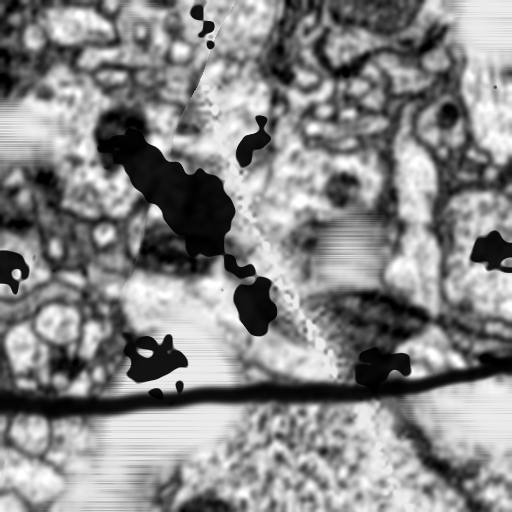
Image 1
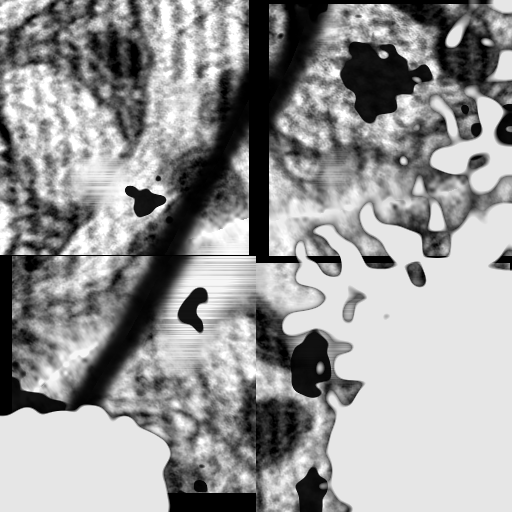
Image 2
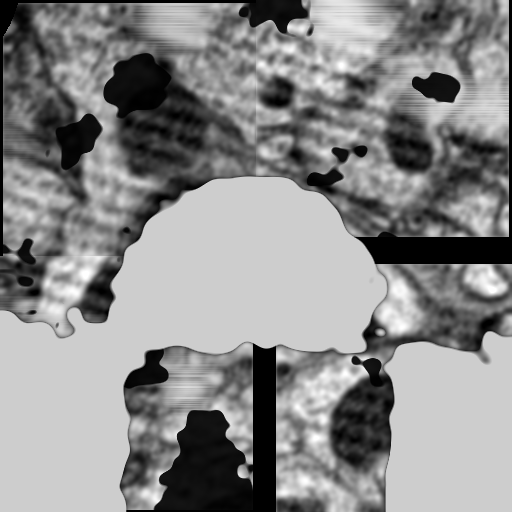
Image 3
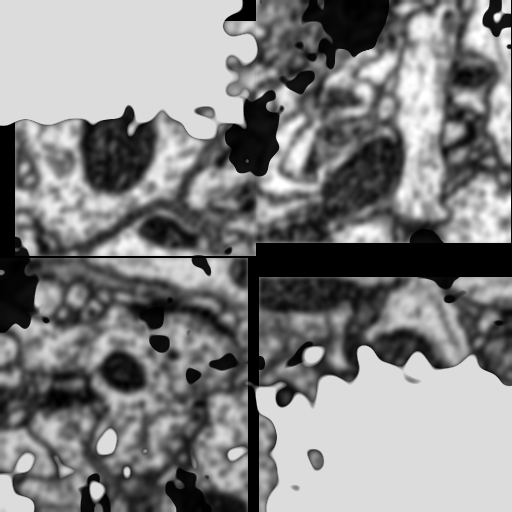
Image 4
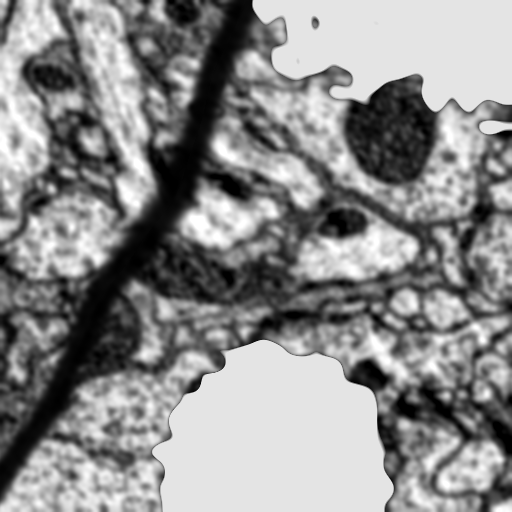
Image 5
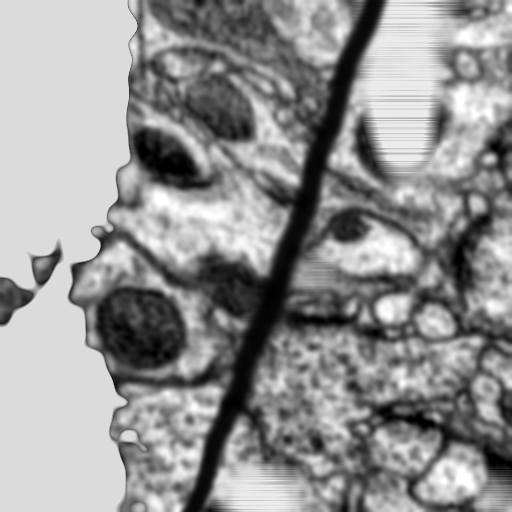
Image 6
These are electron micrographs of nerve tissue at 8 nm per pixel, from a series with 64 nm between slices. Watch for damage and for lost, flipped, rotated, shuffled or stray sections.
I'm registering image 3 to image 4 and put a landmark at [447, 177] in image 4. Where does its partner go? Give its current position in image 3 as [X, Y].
[46, 266]

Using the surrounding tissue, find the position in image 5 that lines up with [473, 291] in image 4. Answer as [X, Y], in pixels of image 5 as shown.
[84, 267]

